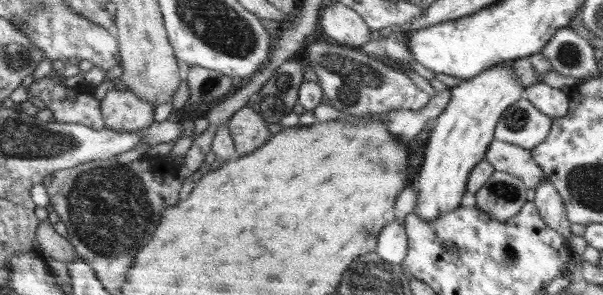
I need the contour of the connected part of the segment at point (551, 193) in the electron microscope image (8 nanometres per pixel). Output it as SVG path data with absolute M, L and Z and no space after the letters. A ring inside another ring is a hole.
M549 180L541 181L535 187L535 191L534 202L540 211L541 218L548 223L548 227L561 233L561 237L565 237L565 241L570 241L572 223L567 220L566 209L560 193Z

